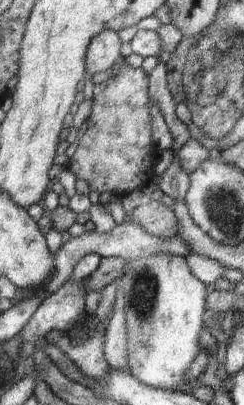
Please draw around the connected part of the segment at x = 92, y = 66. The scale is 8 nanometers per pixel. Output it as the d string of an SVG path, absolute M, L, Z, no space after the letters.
M104 30L95 35L85 50L85 66L89 76L112 69L120 59L123 41L114 30Z

